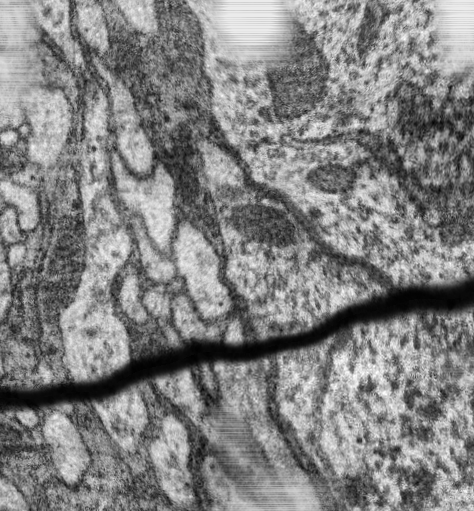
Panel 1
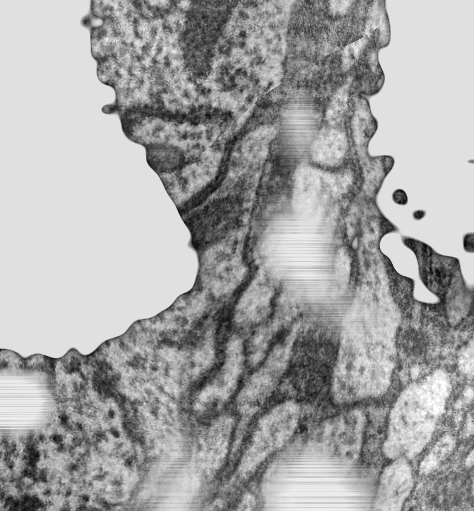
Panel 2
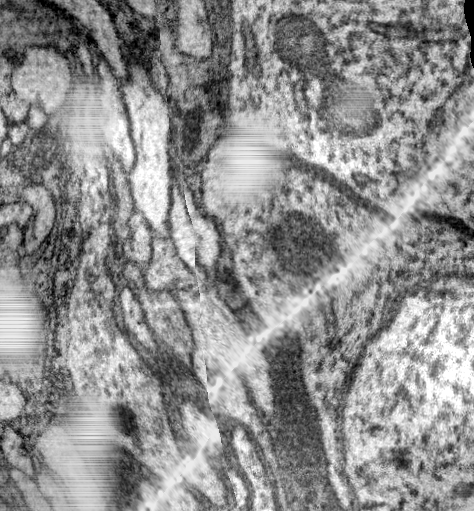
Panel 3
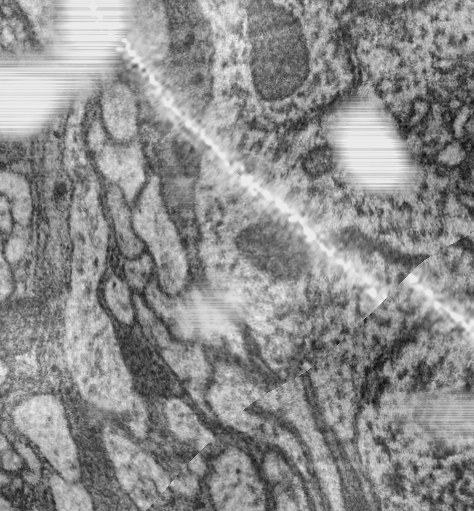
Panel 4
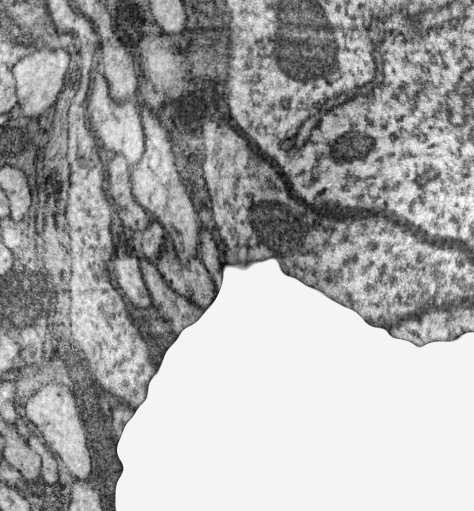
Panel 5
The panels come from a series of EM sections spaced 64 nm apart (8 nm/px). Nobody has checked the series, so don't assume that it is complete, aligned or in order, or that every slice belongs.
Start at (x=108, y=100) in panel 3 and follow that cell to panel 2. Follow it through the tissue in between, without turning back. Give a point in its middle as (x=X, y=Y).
(x=312, y=187)

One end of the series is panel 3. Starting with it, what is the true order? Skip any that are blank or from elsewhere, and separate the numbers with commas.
3, 5, 4, 1, 2

